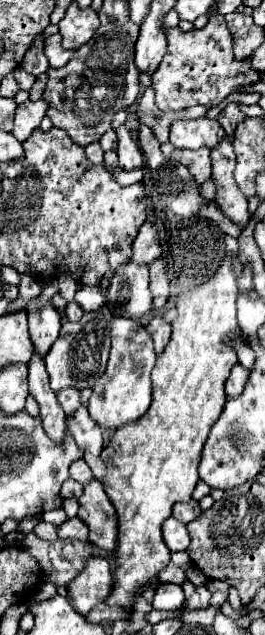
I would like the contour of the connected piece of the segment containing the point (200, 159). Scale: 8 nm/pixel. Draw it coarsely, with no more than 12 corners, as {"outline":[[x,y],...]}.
{"outline":[[163,143],[165,157],[185,165],[197,185],[211,177],[207,147]]}

